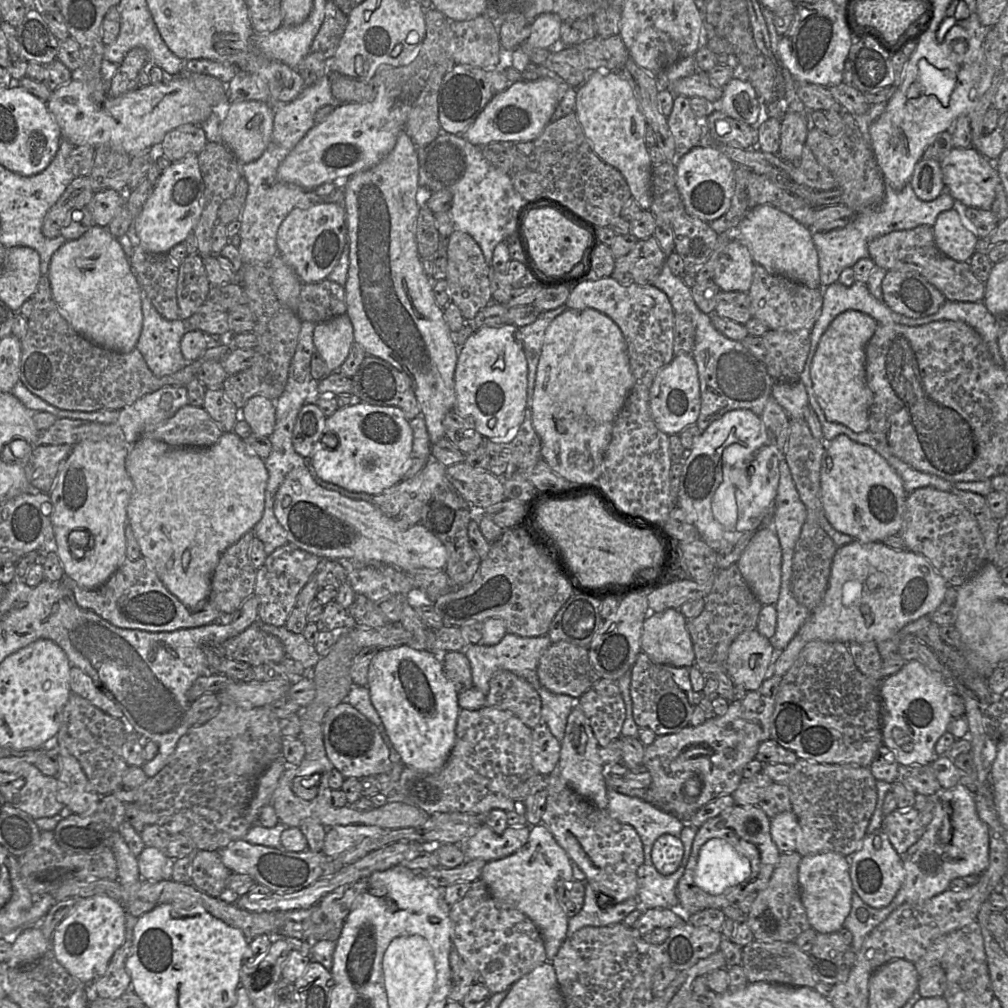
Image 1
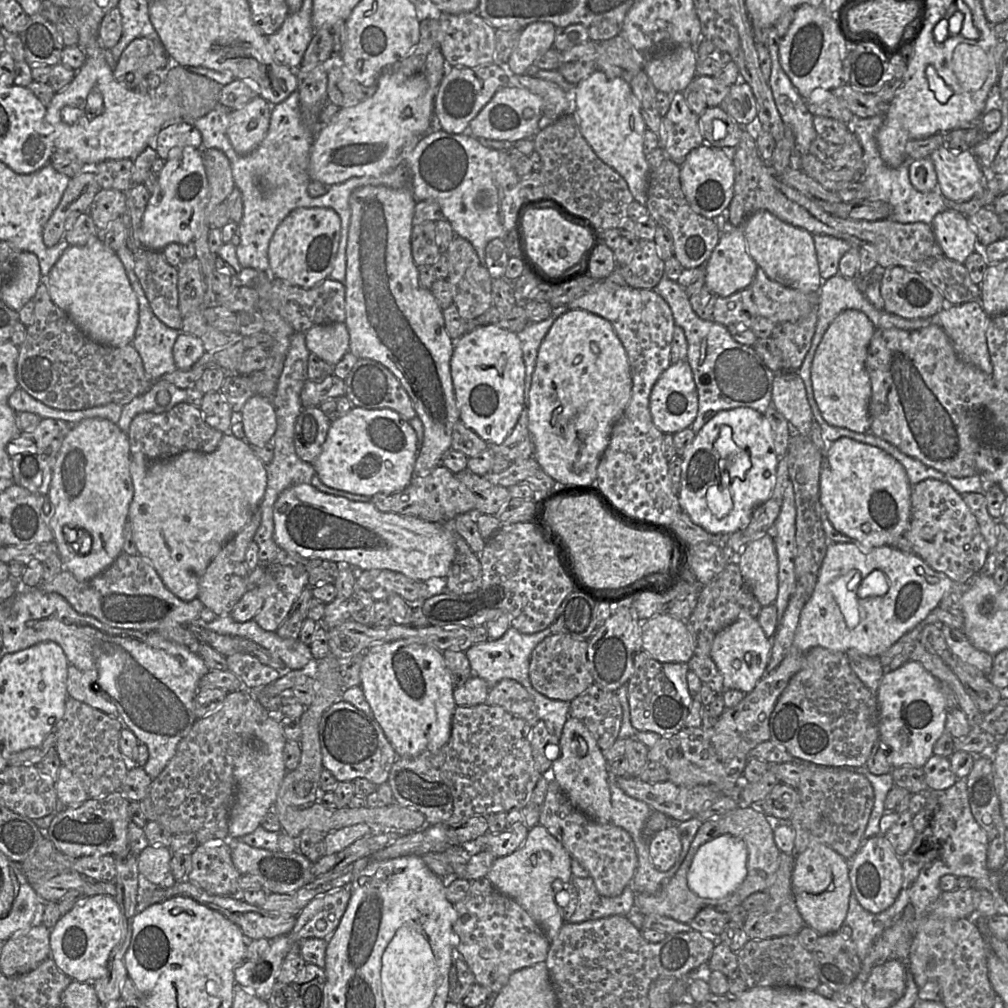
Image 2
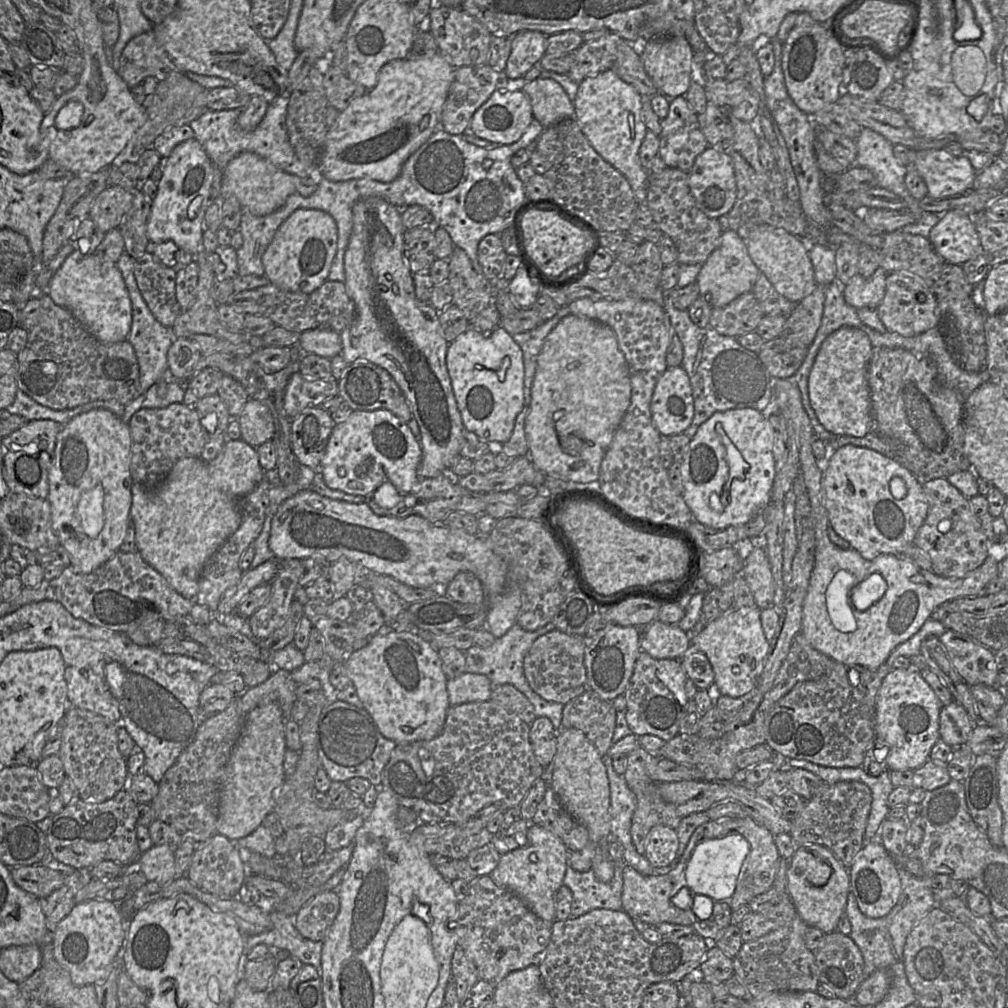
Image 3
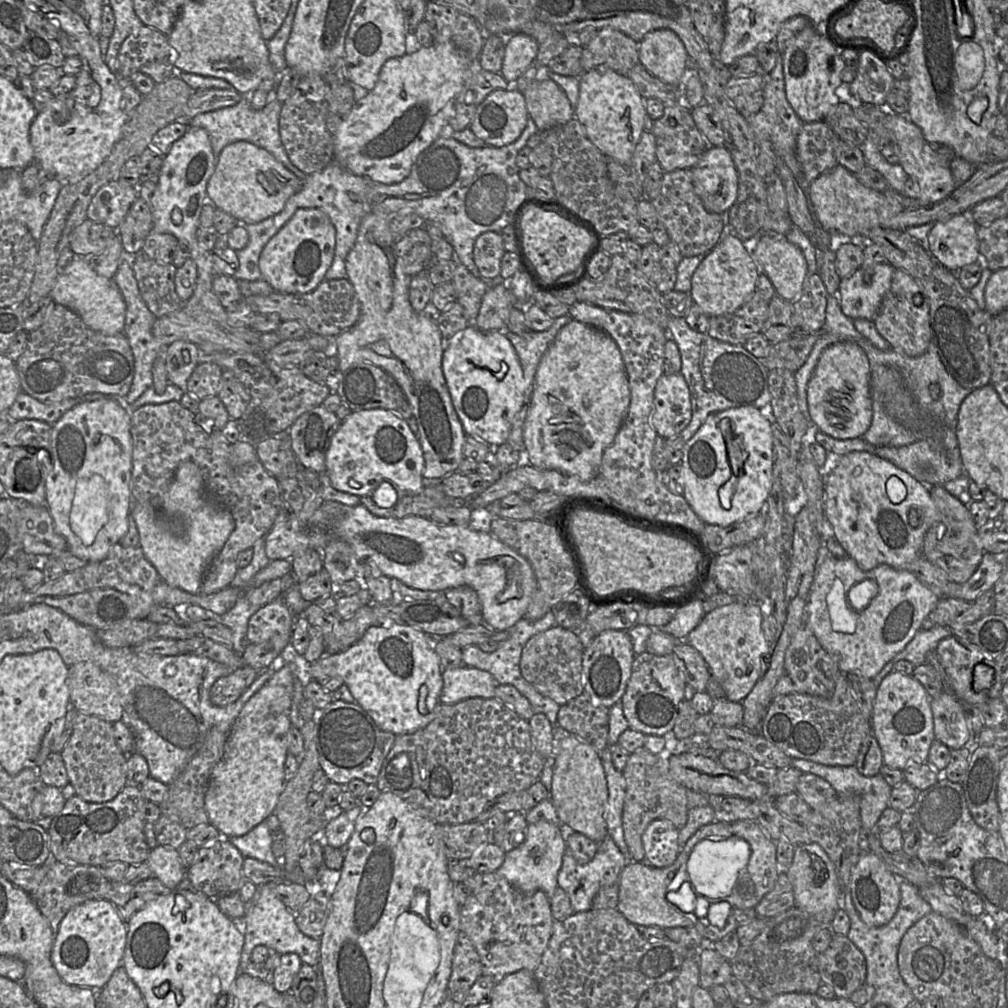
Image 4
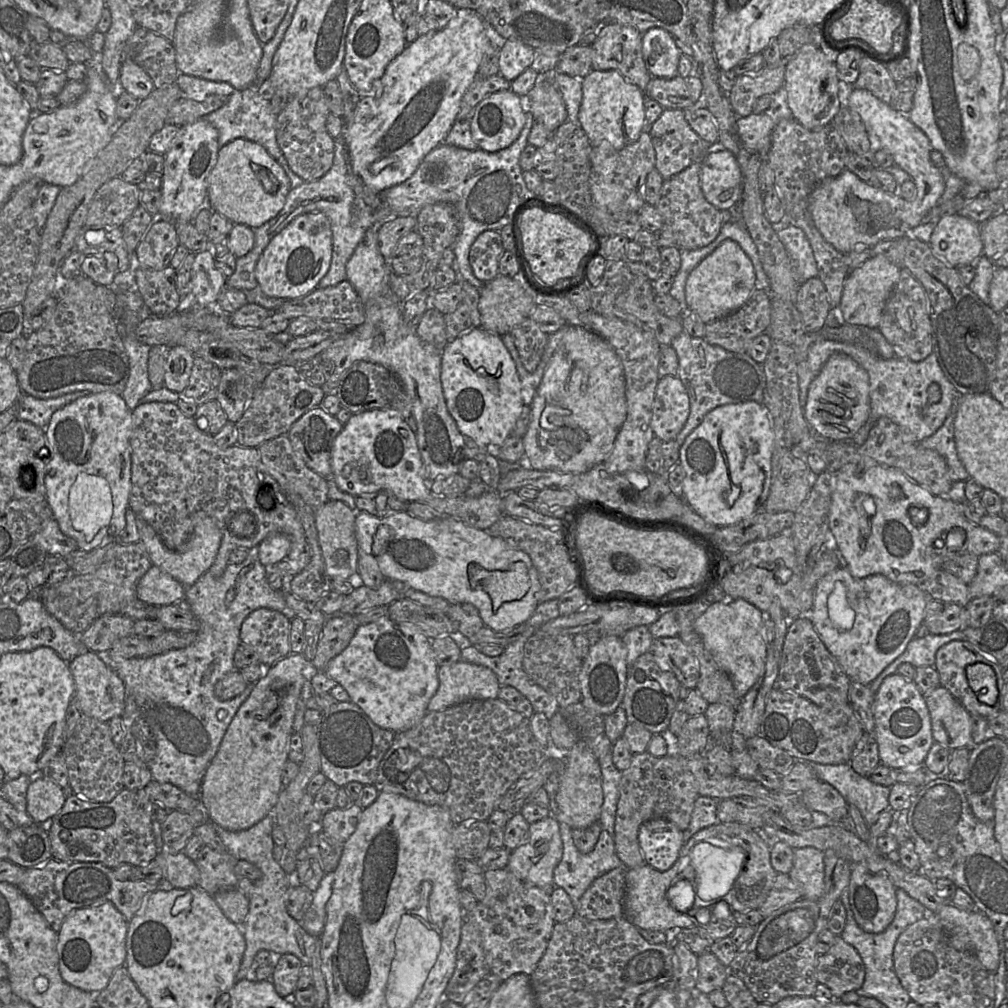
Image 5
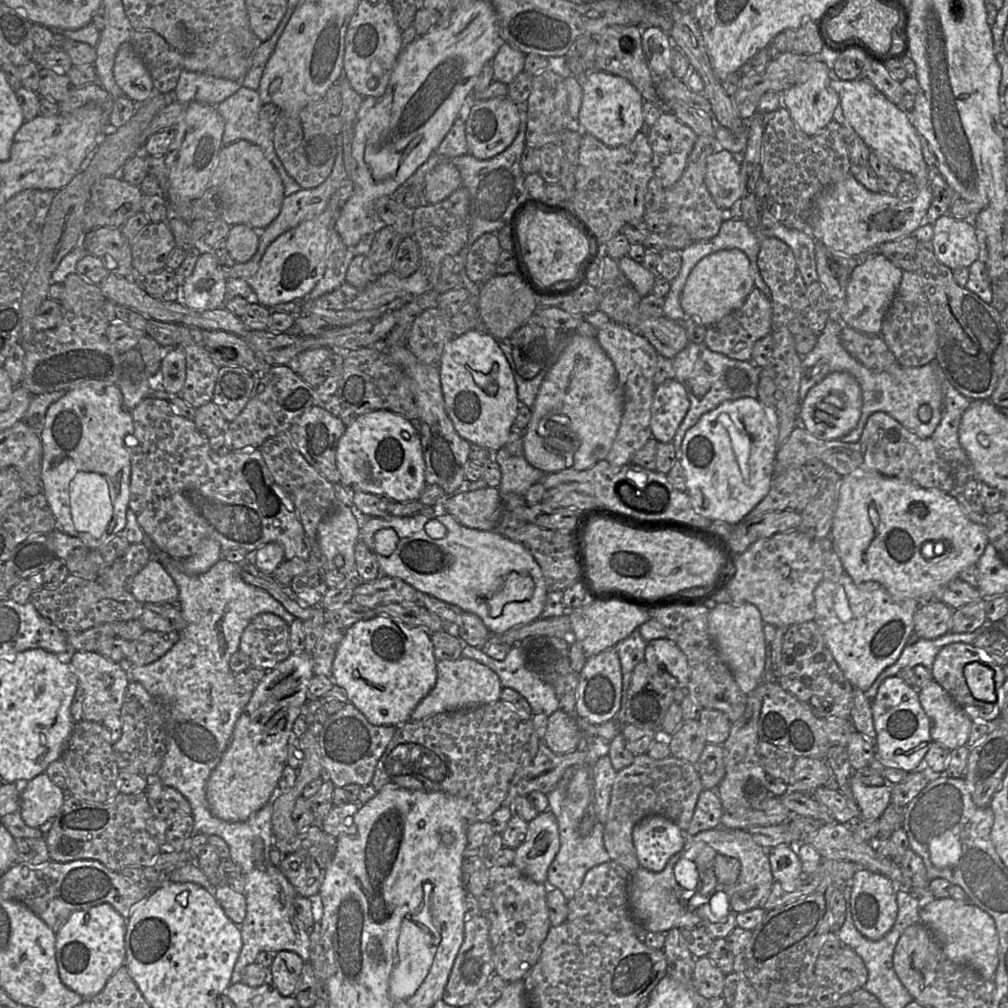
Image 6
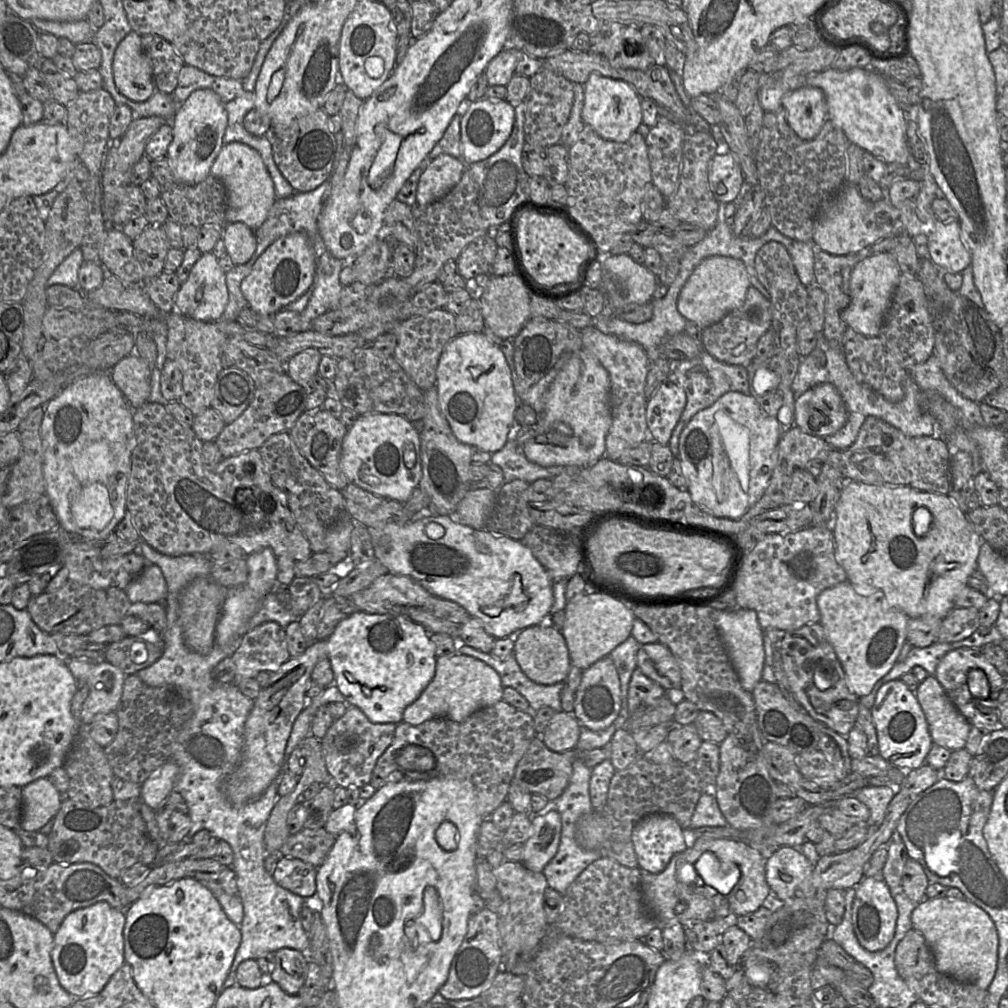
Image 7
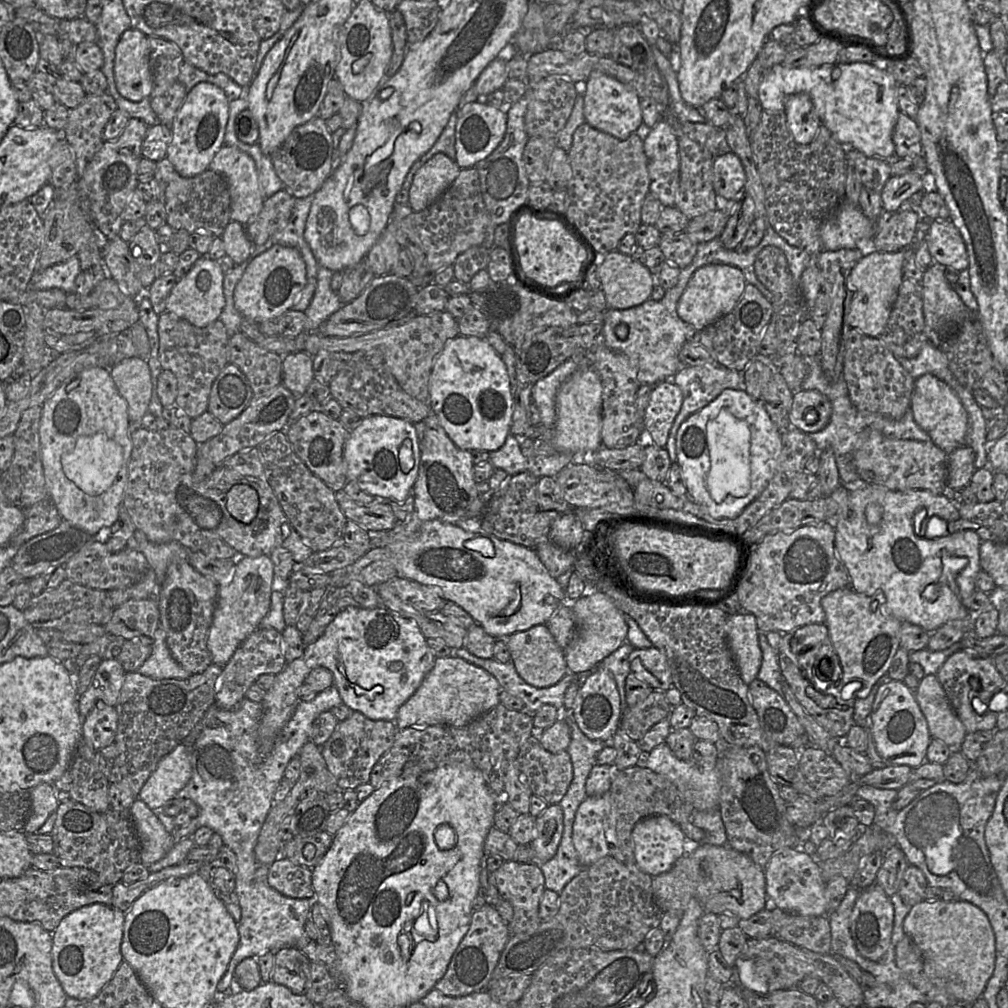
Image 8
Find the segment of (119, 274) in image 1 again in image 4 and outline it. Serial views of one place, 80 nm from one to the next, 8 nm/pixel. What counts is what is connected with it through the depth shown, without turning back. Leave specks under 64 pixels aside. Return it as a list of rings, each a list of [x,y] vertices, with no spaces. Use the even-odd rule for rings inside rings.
[[[74,255],[68,265],[60,269],[49,296],[55,303],[76,312],[89,328],[106,335],[123,333],[126,304],[122,293],[113,279],[98,275],[85,258]]]

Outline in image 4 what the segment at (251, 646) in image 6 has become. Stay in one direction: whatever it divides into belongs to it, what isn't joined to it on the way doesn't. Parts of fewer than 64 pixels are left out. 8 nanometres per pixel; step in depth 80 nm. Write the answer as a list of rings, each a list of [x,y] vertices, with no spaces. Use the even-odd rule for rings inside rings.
[[[280,595],[249,618],[245,640],[251,644],[269,642],[284,656],[290,649],[295,618]]]

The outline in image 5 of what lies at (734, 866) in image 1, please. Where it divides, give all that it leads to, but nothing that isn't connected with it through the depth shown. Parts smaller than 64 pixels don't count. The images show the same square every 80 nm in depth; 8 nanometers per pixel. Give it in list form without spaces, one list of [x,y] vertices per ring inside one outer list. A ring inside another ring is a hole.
[[[701,841],[692,849],[690,859],[695,871],[696,895],[708,901],[721,898],[729,892],[746,860],[746,851],[740,846],[725,849],[707,841]]]

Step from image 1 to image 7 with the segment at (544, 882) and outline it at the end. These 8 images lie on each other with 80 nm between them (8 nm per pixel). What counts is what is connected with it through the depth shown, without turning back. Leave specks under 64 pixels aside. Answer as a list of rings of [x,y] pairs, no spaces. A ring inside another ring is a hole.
[[[554,808],[532,816],[532,830],[523,844],[525,867],[533,872],[543,872],[558,850],[561,837],[561,816]]]

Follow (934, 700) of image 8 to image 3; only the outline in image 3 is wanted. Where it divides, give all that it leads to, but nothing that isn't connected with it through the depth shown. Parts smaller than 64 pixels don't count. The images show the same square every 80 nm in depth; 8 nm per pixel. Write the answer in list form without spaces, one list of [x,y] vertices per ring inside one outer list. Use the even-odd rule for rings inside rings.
[[[955,701],[942,706],[939,715],[939,735],[945,743],[953,747],[966,745],[975,723],[965,709]]]

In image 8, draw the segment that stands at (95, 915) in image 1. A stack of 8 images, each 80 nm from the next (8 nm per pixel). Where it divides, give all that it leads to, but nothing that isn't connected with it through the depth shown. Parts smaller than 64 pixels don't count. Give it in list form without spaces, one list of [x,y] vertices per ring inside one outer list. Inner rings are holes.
[[[101,903],[81,907],[65,916],[52,933],[52,968],[69,998],[98,995],[124,961],[121,953],[125,913]]]

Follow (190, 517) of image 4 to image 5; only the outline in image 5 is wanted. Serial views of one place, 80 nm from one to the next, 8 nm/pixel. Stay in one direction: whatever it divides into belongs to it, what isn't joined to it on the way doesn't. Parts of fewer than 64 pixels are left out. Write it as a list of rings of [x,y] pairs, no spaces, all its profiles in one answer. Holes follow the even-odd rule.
[[[136,517],[136,523],[140,535],[139,542],[144,545],[152,564],[168,573],[184,587],[191,586],[200,578],[201,575],[208,571],[216,558],[221,544],[221,531],[211,518],[204,518],[197,522],[192,536],[186,544],[186,550],[183,552],[169,550],[163,544],[154,528],[142,518]]]

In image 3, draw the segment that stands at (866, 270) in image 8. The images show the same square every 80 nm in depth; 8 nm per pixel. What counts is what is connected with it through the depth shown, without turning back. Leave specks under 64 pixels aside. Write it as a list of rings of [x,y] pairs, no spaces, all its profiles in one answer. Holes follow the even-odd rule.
[[[878,267],[869,278],[857,273],[845,283],[843,294],[846,303],[855,309],[877,309],[886,291],[888,272]]]

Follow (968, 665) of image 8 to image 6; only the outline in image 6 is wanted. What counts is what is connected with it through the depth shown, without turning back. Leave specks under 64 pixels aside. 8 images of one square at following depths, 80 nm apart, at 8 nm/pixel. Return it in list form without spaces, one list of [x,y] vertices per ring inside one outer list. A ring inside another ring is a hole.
[[[955,642],[945,645],[935,657],[932,675],[933,679],[948,692],[960,707],[962,707],[973,722],[991,723],[1000,717],[1000,709],[1004,703],[1003,683],[1006,680],[1006,676],[1001,666],[997,665],[983,649],[964,642]],[[972,662],[979,662],[994,671],[995,691],[997,696],[996,702],[989,703],[977,700],[973,697],[964,676],[964,667]],[[982,707],[985,707],[986,710],[984,711]]]

